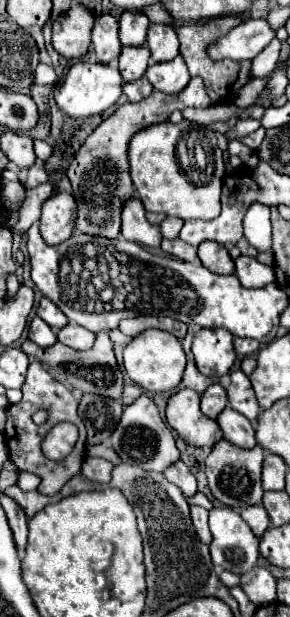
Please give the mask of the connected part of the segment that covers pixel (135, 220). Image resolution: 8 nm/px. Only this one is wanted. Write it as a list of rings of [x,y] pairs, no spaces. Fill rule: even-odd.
[[[136,195],[128,197],[122,207],[122,237],[144,247],[160,247],[162,233],[144,217],[144,207]]]

